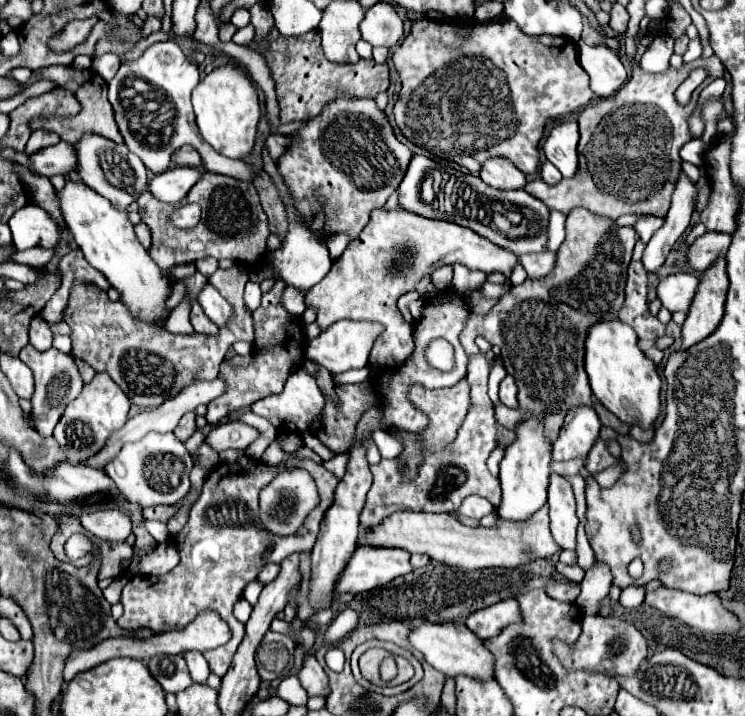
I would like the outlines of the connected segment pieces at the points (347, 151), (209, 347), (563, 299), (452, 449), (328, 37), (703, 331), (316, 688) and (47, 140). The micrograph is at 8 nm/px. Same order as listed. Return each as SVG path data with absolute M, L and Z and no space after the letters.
M336 97L322 109L318 117L306 121L302 129L292 133L290 137L292 145L278 159L278 169L292 193L302 221L322 239L334 233L346 233L350 235L350 239L356 239L368 225L370 213L376 207L382 207L386 199L398 189L408 161L412 159L412 151L394 137L386 113L378 109L374 99Z
M234 265L230 269L218 269L208 277L208 281L212 281L220 295L226 297L226 301L236 309L232 325L228 325L228 329L220 329L218 337L204 337L200 333L174 335L158 325L140 321L128 311L124 303L110 301L108 293L98 285L76 279L70 289L68 305L62 313L62 321L72 329L72 355L80 357L96 371L106 371L112 381L128 395L128 399L142 407L158 407L168 397L176 395L184 385L190 385L196 379L216 377L218 367L232 343L254 343L254 327L252 315L244 313L246 307L242 301L248 273L242 267Z
M572 209L566 219L566 239L558 249L556 267L544 279L526 279L522 285L512 287L490 313L482 319L480 335L502 351L506 371L516 379L520 407L528 413L544 417L548 439L554 441L564 421L564 413L572 405L592 405L592 389L588 377L584 377L584 335L588 325L596 321L614 319L624 303L624 277L632 249L636 243L636 231L632 227L620 227L616 233L616 221L598 217L586 209Z
M484 353L470 357L468 363L468 383L472 387L470 399L472 405L468 409L468 415L458 429L456 439L446 445L442 451L432 453L428 459L428 453L424 455L418 477L406 481L400 473L400 461L396 459L382 459L378 465L372 465L374 483L368 491L368 499L364 503L364 509L360 513L360 527L362 531L372 531L378 527L390 513L394 511L426 511L426 513L454 513L454 509L460 507L462 499L468 495L480 495L486 497L494 507L500 505L500 479L494 477L488 471L488 457L494 449L494 445L502 443L508 445L512 441L512 431L500 427L494 419L494 405L486 393L490 363L486 361Z
M332 1L328 9L324 9L324 17L318 29L328 61L350 63L360 59L354 45L360 39L358 27L362 19L364 11L358 1Z
M718 257L712 267L702 271L688 317L682 325L682 349L708 337L720 323L728 291L726 257Z
M306 655L302 669L296 675L302 683L302 687L308 691L308 695L328 695L328 675L324 673L322 665L314 655Z
M38 129L32 133L28 145L26 145L26 153L36 153L36 149L44 149L48 145L56 145L60 143L60 137L52 131L44 131L44 129Z

